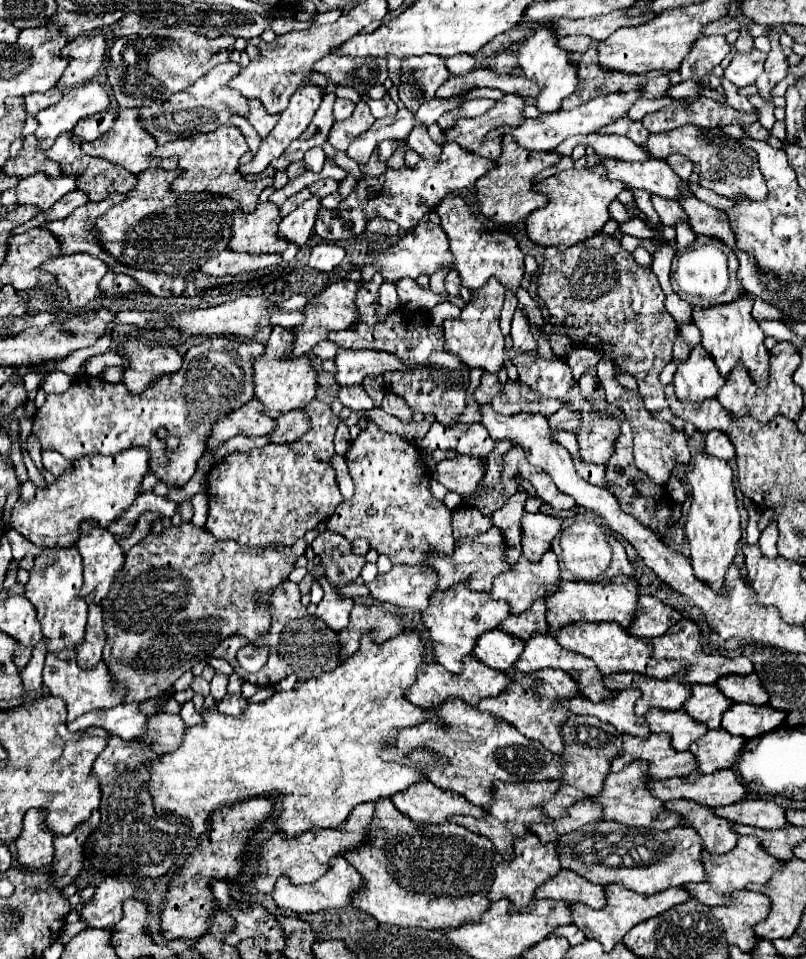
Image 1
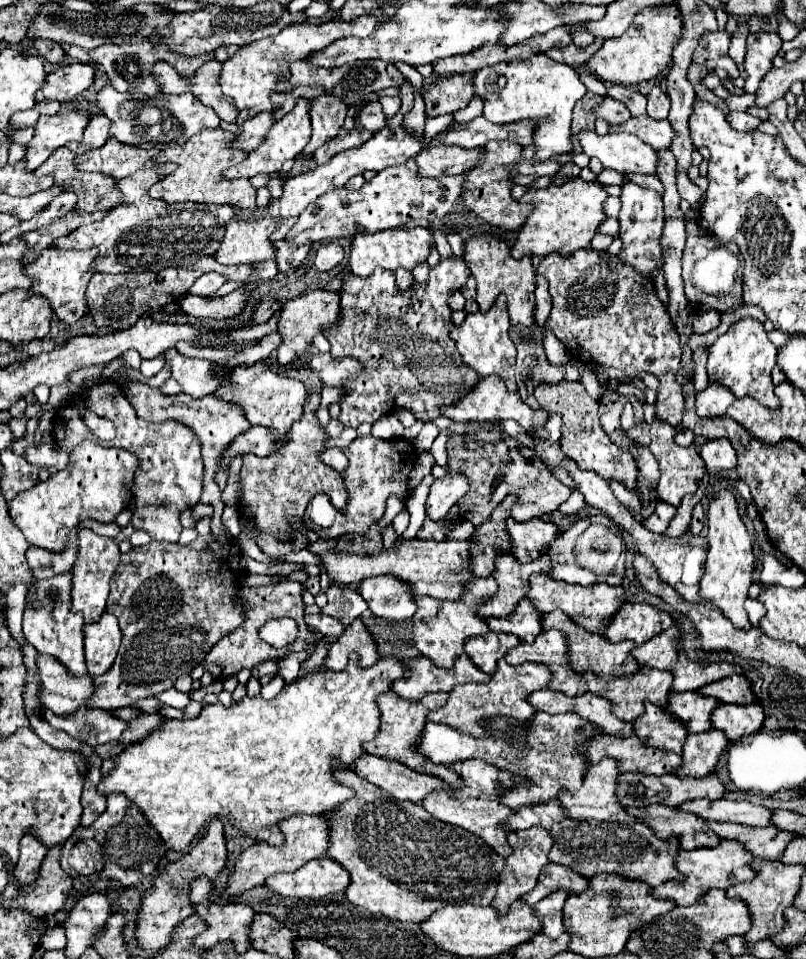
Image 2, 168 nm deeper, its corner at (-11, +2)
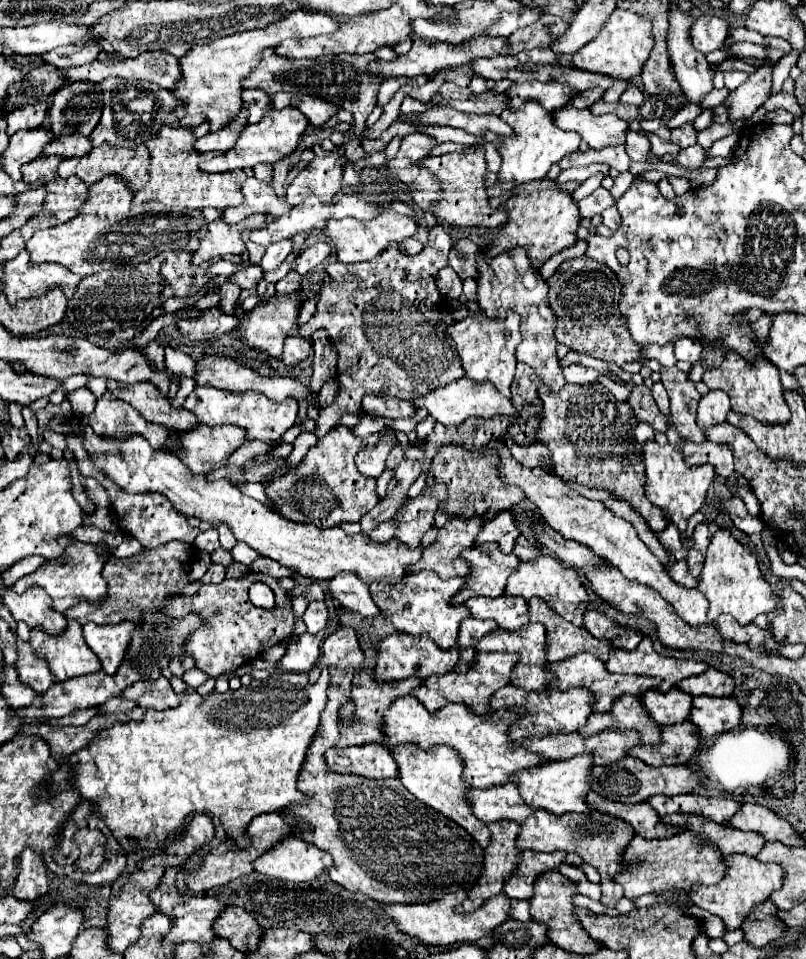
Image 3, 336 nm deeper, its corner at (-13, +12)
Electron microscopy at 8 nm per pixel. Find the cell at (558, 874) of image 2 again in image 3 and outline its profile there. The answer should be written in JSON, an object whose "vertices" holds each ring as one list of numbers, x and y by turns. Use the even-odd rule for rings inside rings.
{"vertices":[[522,850,518,856,518,866,514,874,504,882,504,894,518,900,528,900,532,896,532,884,536,876,546,870,554,870,564,862,564,852,536,852,536,850]]}

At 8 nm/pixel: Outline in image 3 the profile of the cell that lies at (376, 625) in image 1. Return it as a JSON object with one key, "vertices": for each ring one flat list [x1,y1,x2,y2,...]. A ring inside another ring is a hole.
{"vertices":[[340,626,324,640,322,654,310,670,308,680,314,684,320,670,328,668,328,704,296,784,308,798,282,808,280,814,296,838,326,850,334,858,334,866,326,868,326,874,350,892,362,892,384,904,420,904,448,892,468,890,476,882,476,876,480,876,484,850,464,828,404,792,404,786,396,778,370,780,344,776,330,772,324,764,324,752,338,740,338,712,350,698,350,682,362,662,364,654,352,628]]}

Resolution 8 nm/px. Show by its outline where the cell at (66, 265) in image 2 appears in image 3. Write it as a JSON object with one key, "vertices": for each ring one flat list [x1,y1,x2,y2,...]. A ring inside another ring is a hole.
{"vertices":[[26,250,4,262,2,272,2,292,12,306,24,298,44,296,52,286,58,286,66,298,72,298,80,280,80,276,68,272,68,268,60,264,28,264]]}

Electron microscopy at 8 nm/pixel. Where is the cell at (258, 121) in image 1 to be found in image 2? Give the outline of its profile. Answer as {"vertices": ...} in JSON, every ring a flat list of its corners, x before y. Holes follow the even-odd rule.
{"vertices":[[262,112,262,114,256,114,248,120,242,122,242,134,236,136,236,146,238,148,244,148,244,150,254,150,260,142,264,142,268,130,276,124,274,120,274,114,272,112]]}

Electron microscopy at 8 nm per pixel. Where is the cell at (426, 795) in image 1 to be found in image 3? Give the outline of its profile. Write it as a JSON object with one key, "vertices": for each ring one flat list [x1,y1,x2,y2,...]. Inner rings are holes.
{"vertices":[[362,744,348,748,330,748,324,754,326,764,338,774,356,774,364,778,396,778,396,762,388,748,380,744]]}

